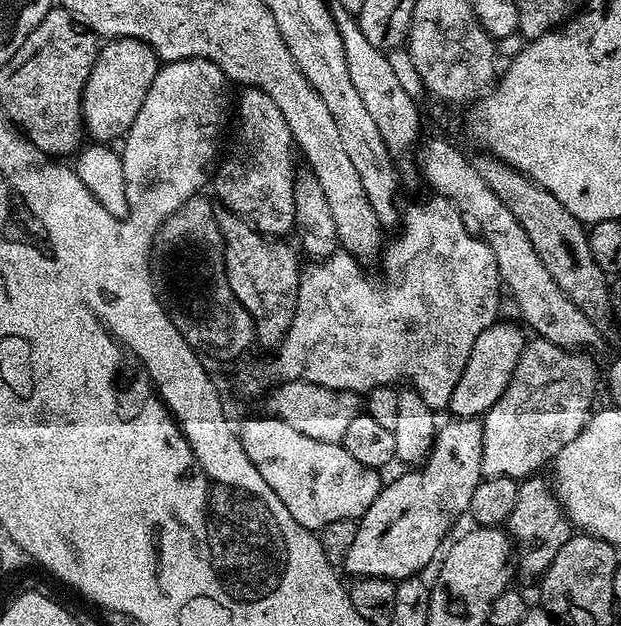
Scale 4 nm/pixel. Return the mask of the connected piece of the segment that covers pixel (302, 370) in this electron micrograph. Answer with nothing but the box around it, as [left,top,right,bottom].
[266,194,500,410]

